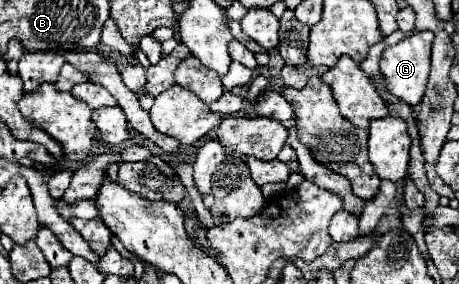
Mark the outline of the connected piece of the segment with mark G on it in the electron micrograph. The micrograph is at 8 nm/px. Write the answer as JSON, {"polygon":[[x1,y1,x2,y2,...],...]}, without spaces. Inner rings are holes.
{"polygon":[[415,32,411,38,401,40,395,46,389,46,381,54,379,70,385,78,387,90,397,96,399,100,407,102,409,106,415,106,421,102,425,86,427,86,427,76,429,76,429,64,431,64,431,44,433,44,433,34,431,32]]}

